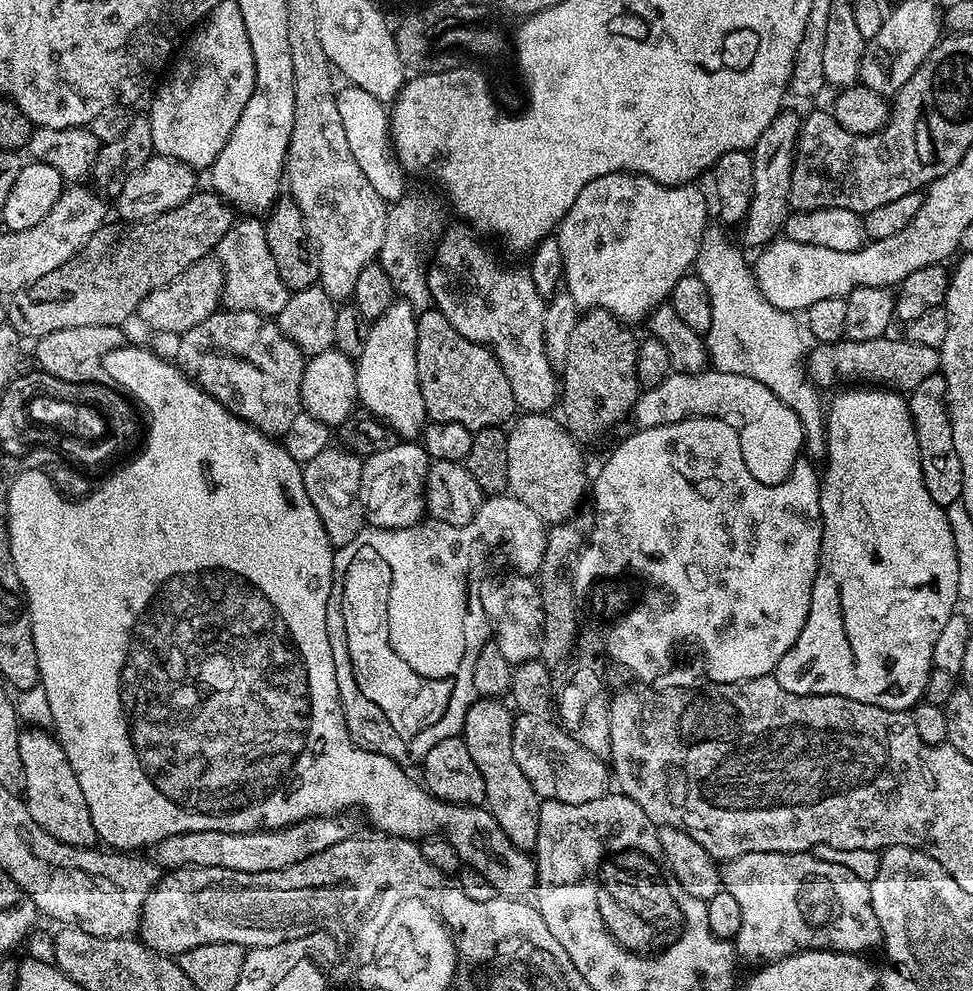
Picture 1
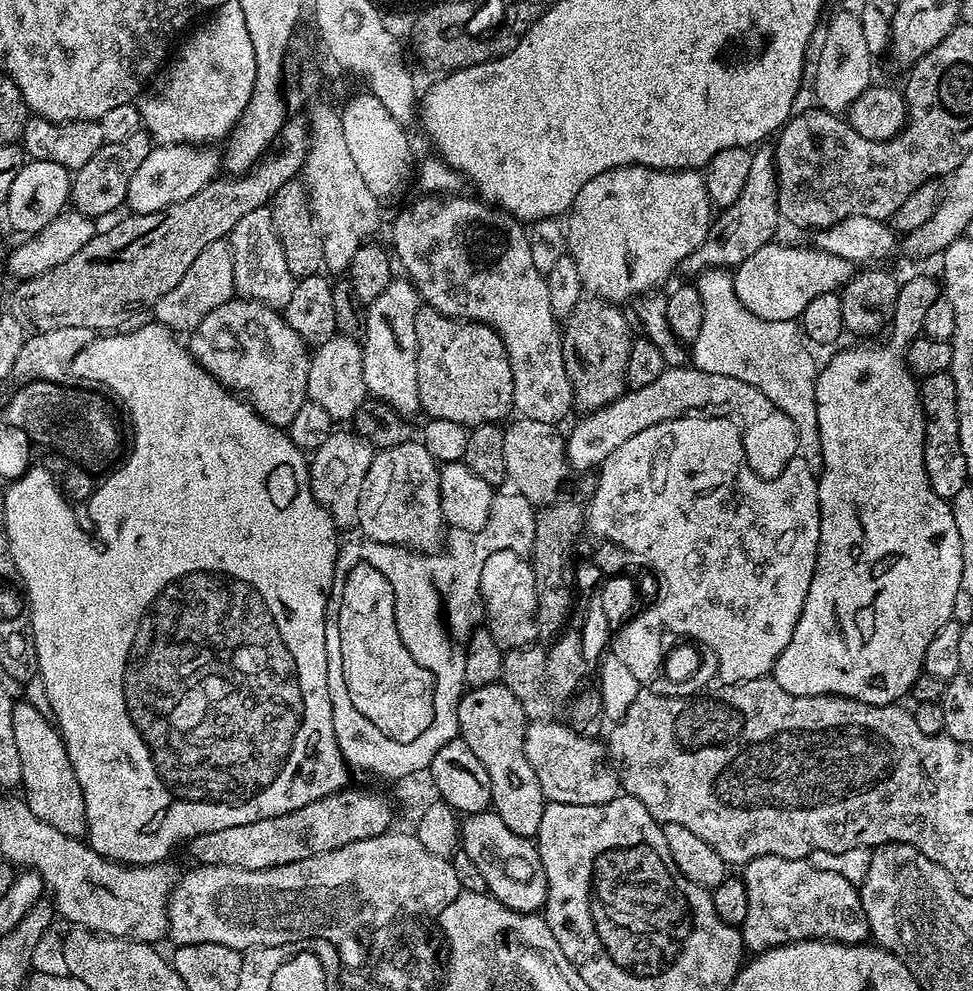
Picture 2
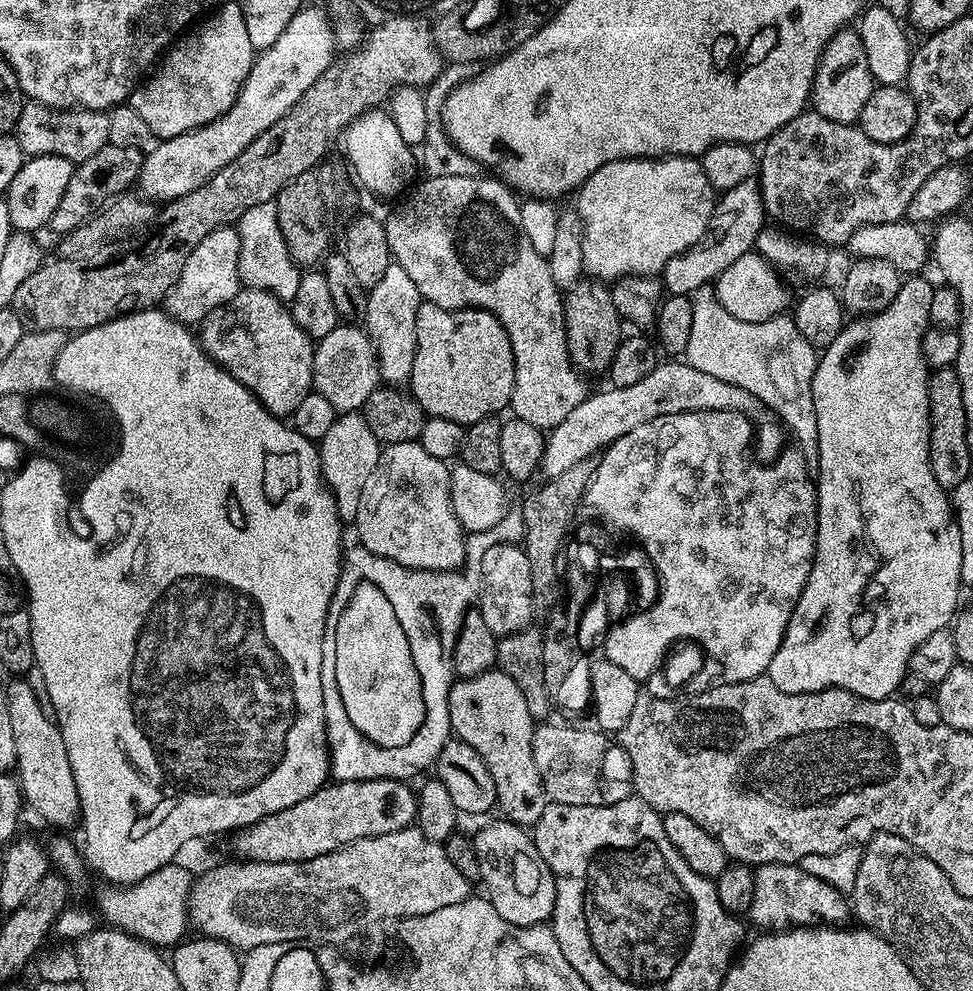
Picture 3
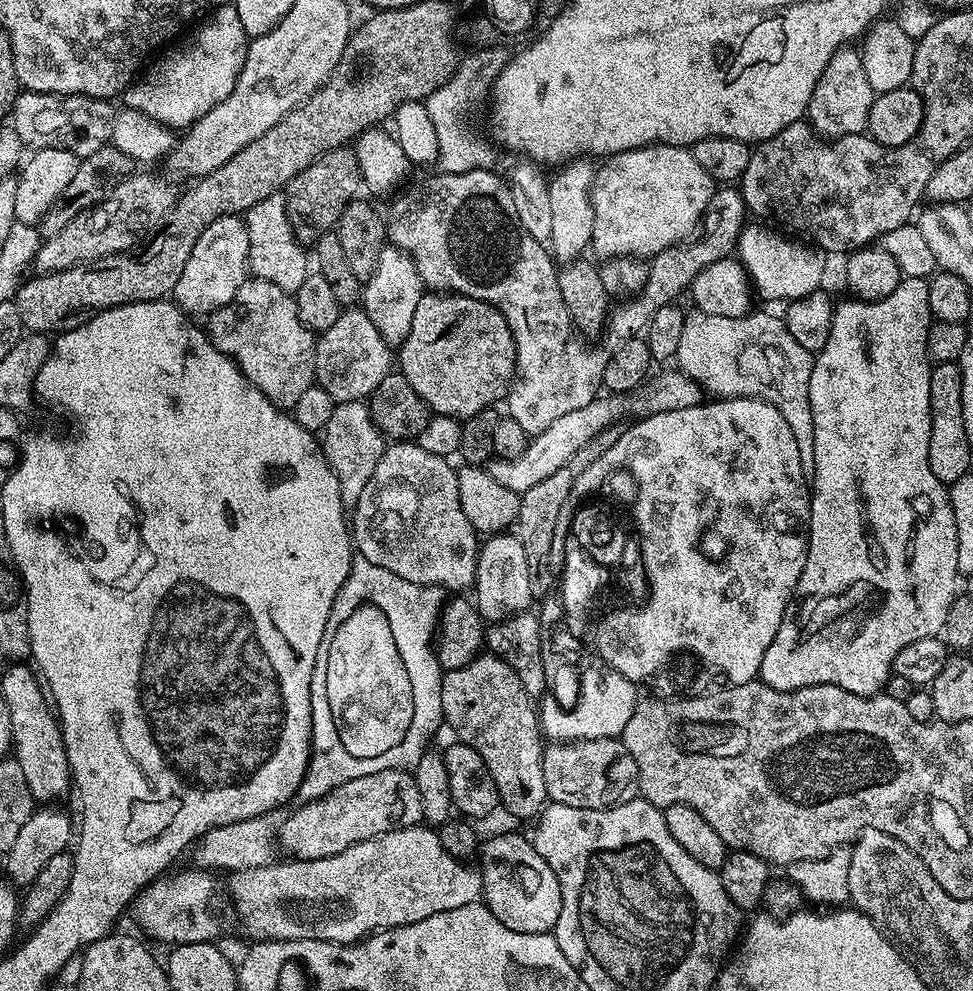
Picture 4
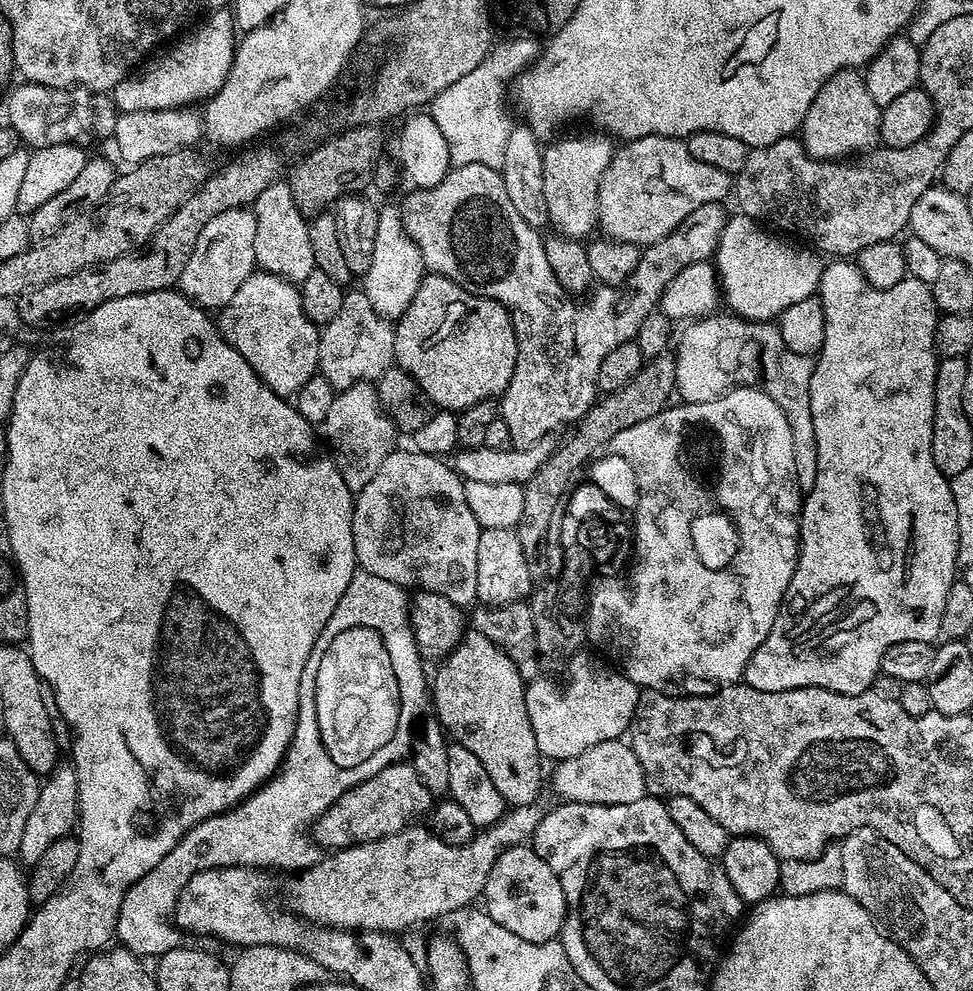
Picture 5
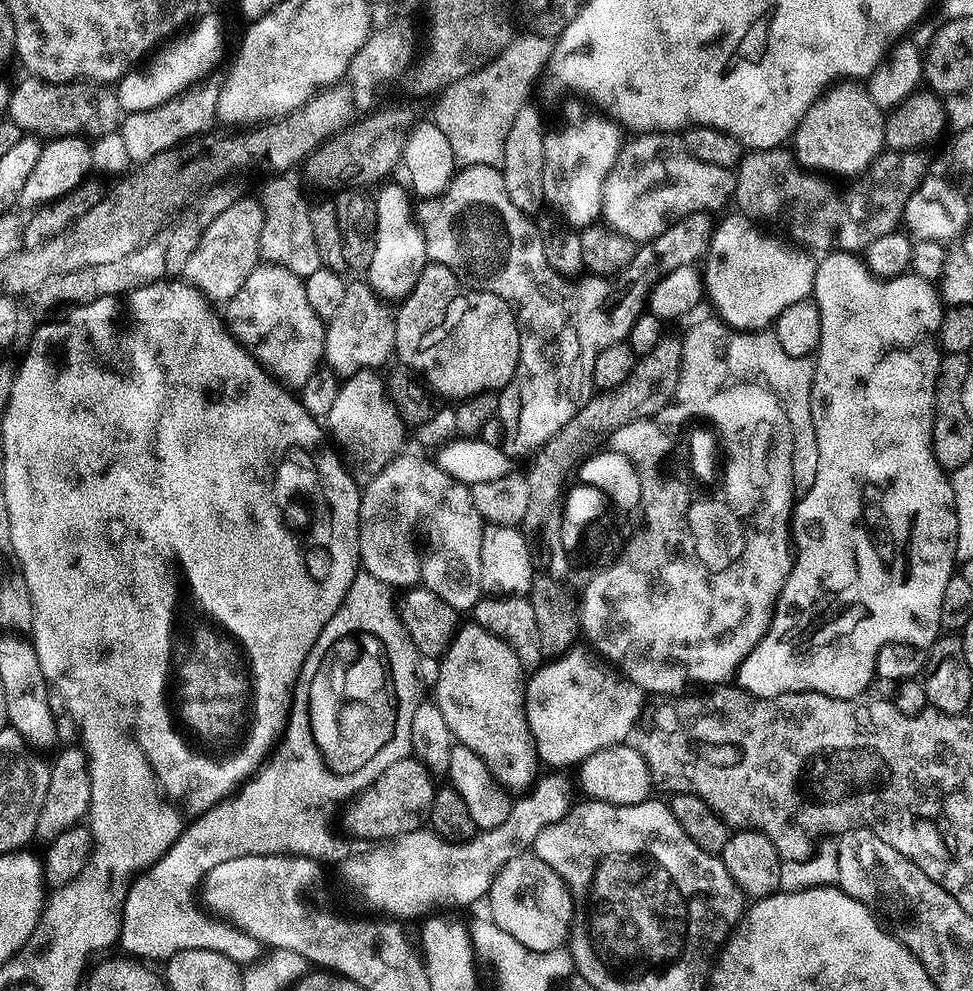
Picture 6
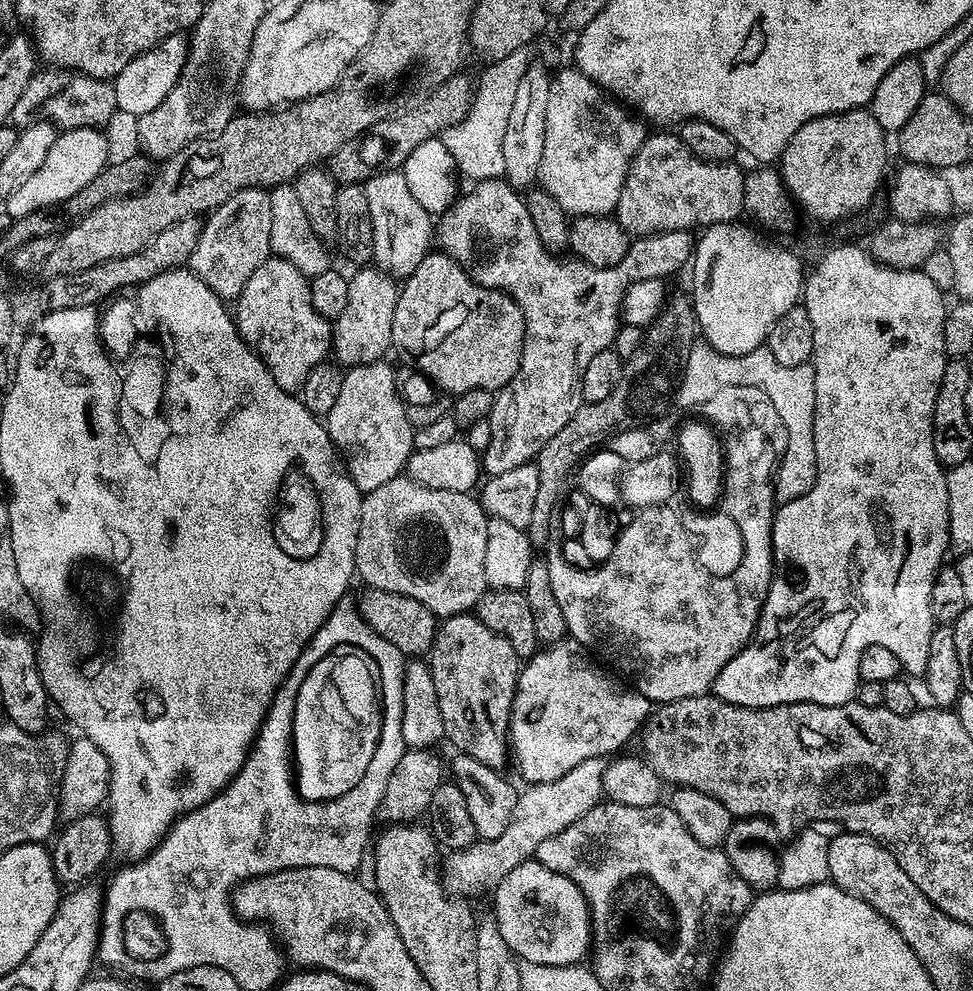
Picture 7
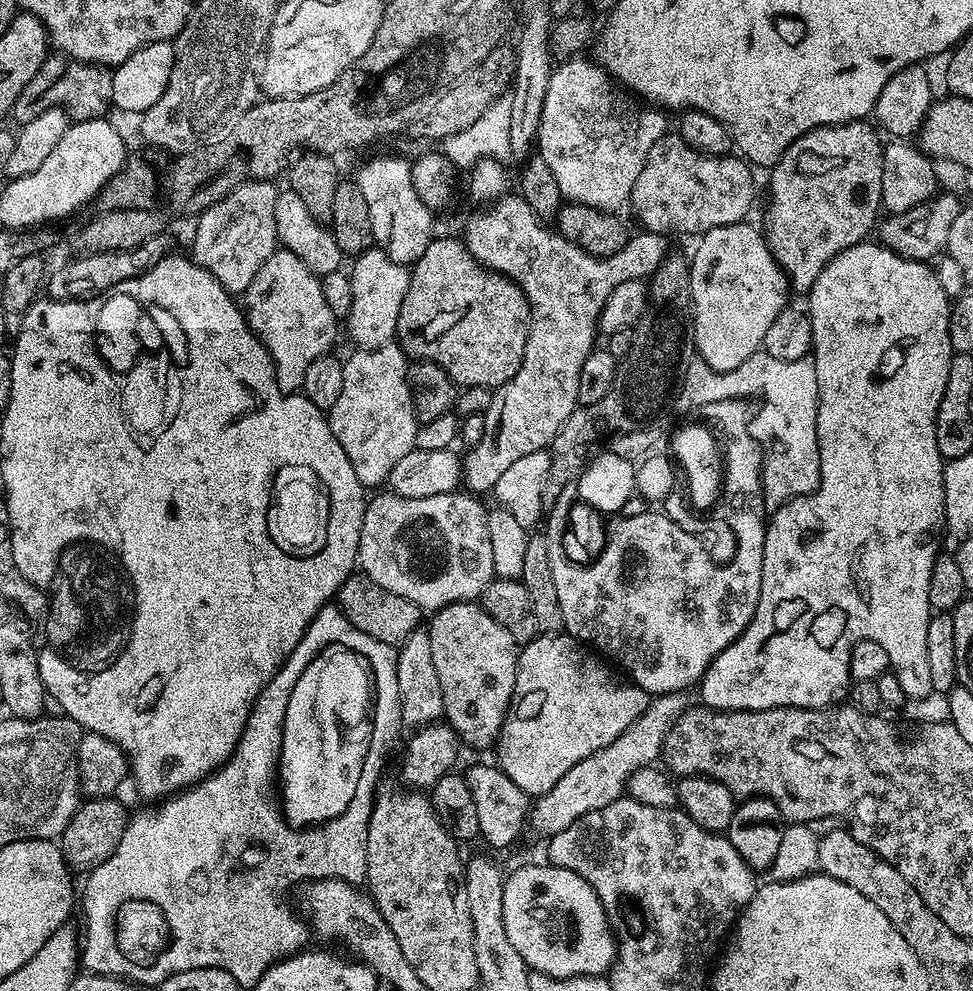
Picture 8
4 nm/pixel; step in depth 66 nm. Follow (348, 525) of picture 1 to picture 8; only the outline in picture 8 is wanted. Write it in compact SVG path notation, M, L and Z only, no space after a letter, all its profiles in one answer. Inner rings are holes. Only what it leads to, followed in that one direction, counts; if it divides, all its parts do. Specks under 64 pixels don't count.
M396 342L383 344L380 348L362 348L353 353L349 360L343 361L342 394L326 415L330 430L334 430L334 438L338 438L342 450L346 450L346 458L350 458L350 466L354 466L354 474L358 474L358 482L365 489L376 490L387 481L390 470L398 466L399 460L417 448L416 435L421 423L416 419L416 407L412 401L410 357Z

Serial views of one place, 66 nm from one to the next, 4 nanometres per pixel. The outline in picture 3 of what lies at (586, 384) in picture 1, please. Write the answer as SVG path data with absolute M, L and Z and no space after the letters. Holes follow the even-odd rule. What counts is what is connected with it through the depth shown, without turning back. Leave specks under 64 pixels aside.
M582 278L562 296L564 302L564 325L568 358L573 368L581 374L588 372L607 373L610 362L622 339L622 321L618 310L614 310L612 294L607 283L591 278Z

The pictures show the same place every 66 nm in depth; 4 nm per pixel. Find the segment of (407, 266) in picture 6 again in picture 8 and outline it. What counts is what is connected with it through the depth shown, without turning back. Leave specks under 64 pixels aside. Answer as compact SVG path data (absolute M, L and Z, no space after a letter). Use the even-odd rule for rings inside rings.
M380 156L361 166L360 173L354 176L354 183L362 190L366 206L370 206L370 226L374 226L375 243L394 262L405 266L415 264L422 254L426 254L426 246L430 246L434 238L434 212L422 202L416 179L412 177L412 164L400 156Z

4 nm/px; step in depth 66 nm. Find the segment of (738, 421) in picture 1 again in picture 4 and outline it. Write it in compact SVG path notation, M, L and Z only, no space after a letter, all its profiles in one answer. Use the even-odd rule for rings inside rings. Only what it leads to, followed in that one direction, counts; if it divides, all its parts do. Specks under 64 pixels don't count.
M671 370L661 376L653 375L643 386L627 394L600 394L590 402L590 406L582 406L582 410L573 410L570 414L557 418L546 430L535 433L525 443L522 454L509 460L493 458L488 461L486 471L494 482L506 486L506 490L514 490L523 494L530 486L538 486L542 478L550 478L554 470L566 464L586 444L590 438L602 434L610 427L619 425L623 416L643 418L653 416L666 410L686 410L690 406L701 403L702 389L684 372Z

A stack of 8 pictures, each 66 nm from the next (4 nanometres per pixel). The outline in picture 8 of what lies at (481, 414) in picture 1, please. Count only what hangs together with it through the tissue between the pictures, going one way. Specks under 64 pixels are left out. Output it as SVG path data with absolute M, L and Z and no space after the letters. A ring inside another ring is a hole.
M452 236L433 238L430 246L426 246L426 254L411 265L410 290L402 310L398 314L398 326L395 339L417 361L429 360L451 377L460 388L482 386L483 388L502 388L514 374L518 374L518 366L522 366L522 358L526 350L526 338L530 334L532 308L524 291L503 276L501 272L489 272L479 264L463 239Z

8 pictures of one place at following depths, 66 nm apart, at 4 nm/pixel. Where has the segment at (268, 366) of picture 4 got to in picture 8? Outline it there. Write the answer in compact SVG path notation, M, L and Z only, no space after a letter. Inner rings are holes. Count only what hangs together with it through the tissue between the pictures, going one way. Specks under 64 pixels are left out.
M277 250L270 258L266 258L266 262L262 262L262 270L254 274L254 282L250 282L248 291L242 296L248 325L252 328L252 333L266 346L274 362L278 386L289 394L299 393L306 382L306 369L318 358L333 351L332 343L336 340L338 318L334 310L330 310L330 306L326 304L326 294L322 292L320 281L321 277L310 271L306 262L298 258L298 254Z

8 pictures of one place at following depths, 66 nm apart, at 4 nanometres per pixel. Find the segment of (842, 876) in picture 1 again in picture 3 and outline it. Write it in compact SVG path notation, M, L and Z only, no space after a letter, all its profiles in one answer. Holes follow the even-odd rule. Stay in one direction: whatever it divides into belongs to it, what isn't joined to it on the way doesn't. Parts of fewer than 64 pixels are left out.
M762 864L755 869L754 902L750 919L765 933L790 928L844 926L850 920L850 900L834 886L806 874L799 864Z

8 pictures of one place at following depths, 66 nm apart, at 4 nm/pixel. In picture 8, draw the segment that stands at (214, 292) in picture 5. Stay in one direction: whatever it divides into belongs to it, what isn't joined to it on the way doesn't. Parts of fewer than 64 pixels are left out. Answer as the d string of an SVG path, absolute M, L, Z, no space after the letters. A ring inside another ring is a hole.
M251 180L238 186L214 206L199 213L196 224L196 237L192 240L191 259L202 266L220 285L233 294L248 291L254 274L262 270L262 262L278 250L274 210L278 188L266 180Z

